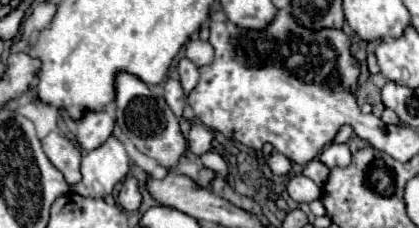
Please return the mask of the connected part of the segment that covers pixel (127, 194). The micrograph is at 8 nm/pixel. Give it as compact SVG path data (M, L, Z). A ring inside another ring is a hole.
M129 176L125 182L123 182L123 188L119 192L119 198L117 198L119 206L127 212L133 212L133 210L139 210L143 198L141 198L141 190L139 190L139 182L135 176Z

